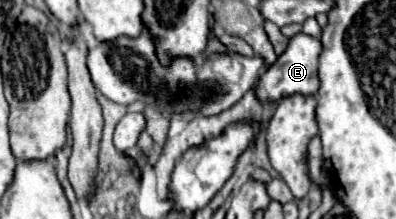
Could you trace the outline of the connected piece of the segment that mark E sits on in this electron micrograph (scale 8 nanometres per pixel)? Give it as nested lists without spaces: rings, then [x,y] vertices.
[[[298,33],[290,39],[286,51],[278,57],[278,61],[266,69],[256,81],[256,95],[262,101],[278,101],[288,95],[316,95],[320,81],[318,81],[318,57],[320,57],[322,45],[316,37],[310,37],[306,33]]]

